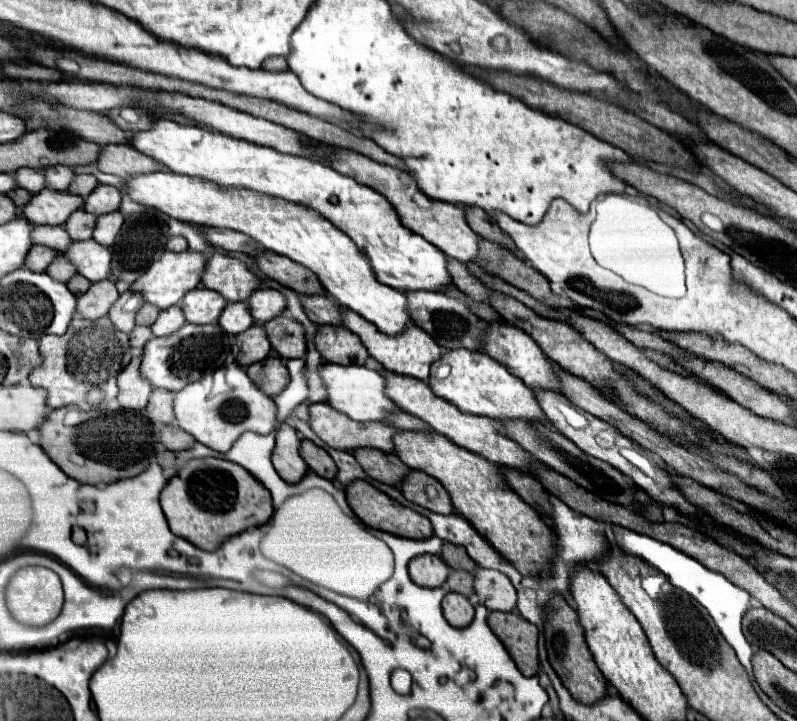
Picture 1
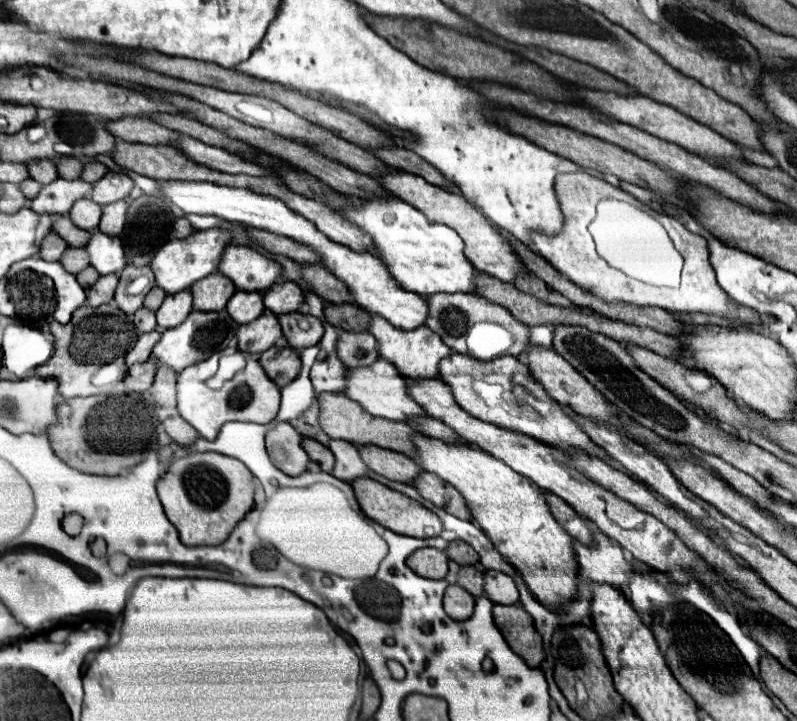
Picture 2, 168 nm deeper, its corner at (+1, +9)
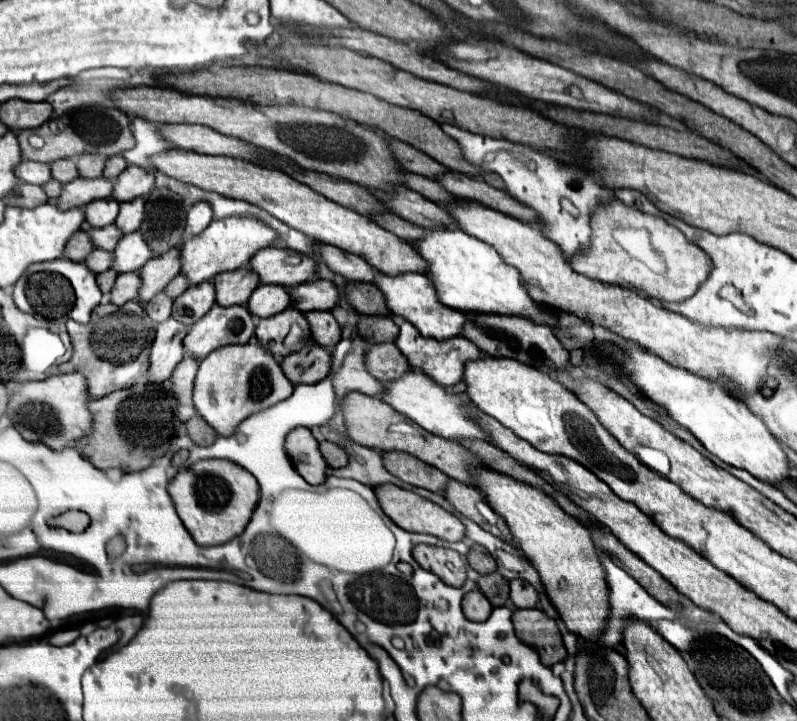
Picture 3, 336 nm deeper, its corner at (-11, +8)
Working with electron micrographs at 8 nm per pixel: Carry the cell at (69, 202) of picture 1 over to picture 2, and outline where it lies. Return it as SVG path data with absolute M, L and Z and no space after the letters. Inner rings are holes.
M56 179L48 185L42 187L38 197L30 201L30 209L36 213L50 213L50 215L66 215L70 207L82 199L88 197L92 191L92 185L76 179L76 181L66 181L66 179Z

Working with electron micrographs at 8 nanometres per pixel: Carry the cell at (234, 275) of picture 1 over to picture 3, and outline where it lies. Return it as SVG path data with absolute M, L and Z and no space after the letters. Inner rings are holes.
M264 248L256 252L250 260L250 268L264 284L280 284L286 288L298 286L316 276L314 258L282 248Z

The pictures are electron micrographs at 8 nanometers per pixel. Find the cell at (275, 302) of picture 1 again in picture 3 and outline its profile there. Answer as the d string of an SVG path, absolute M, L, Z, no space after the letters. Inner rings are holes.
M312 280L290 288L292 306L300 312L325 311L333 308L340 300L340 292L330 280Z

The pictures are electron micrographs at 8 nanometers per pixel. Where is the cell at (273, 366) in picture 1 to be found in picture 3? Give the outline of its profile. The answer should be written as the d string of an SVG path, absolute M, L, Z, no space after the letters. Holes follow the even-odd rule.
M308 342L300 352L288 354L282 360L284 374L294 384L316 384L330 374L332 354L318 346L316 342Z

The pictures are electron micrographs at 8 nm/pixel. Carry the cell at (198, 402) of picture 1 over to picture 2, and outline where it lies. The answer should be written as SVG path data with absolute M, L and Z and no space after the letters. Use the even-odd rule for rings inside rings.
M226 348L214 352L204 363L196 363L196 367L187 367L182 373L178 373L176 409L204 439L216 439L220 427L228 421L252 421L266 425L276 419L280 407L280 389L268 379L256 359L248 357L248 365L246 360L246 354L238 348ZM242 369L244 371L240 371ZM238 371L240 373L237 373ZM231 379L232 381L228 381ZM221 387L222 389L219 389Z

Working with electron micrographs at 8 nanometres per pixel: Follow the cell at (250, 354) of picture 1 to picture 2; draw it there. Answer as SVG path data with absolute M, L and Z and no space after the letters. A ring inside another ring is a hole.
M266 311L256 321L248 323L248 325L240 325L236 337L238 337L240 351L264 353L266 349L270 349L274 345L274 341L278 337L282 337L282 331L280 331L280 323L278 323L276 315Z

